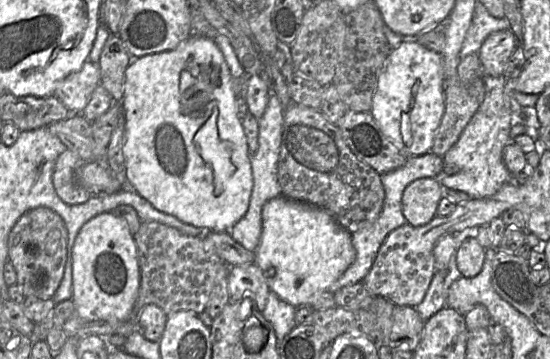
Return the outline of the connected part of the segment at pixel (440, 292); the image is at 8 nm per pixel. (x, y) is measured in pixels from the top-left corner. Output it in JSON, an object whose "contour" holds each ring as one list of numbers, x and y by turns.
{"contour":[[455,256,451,258,446,270,435,271,424,299,415,307,424,321,427,321,446,306,448,289,460,277,462,276,458,271]]}

